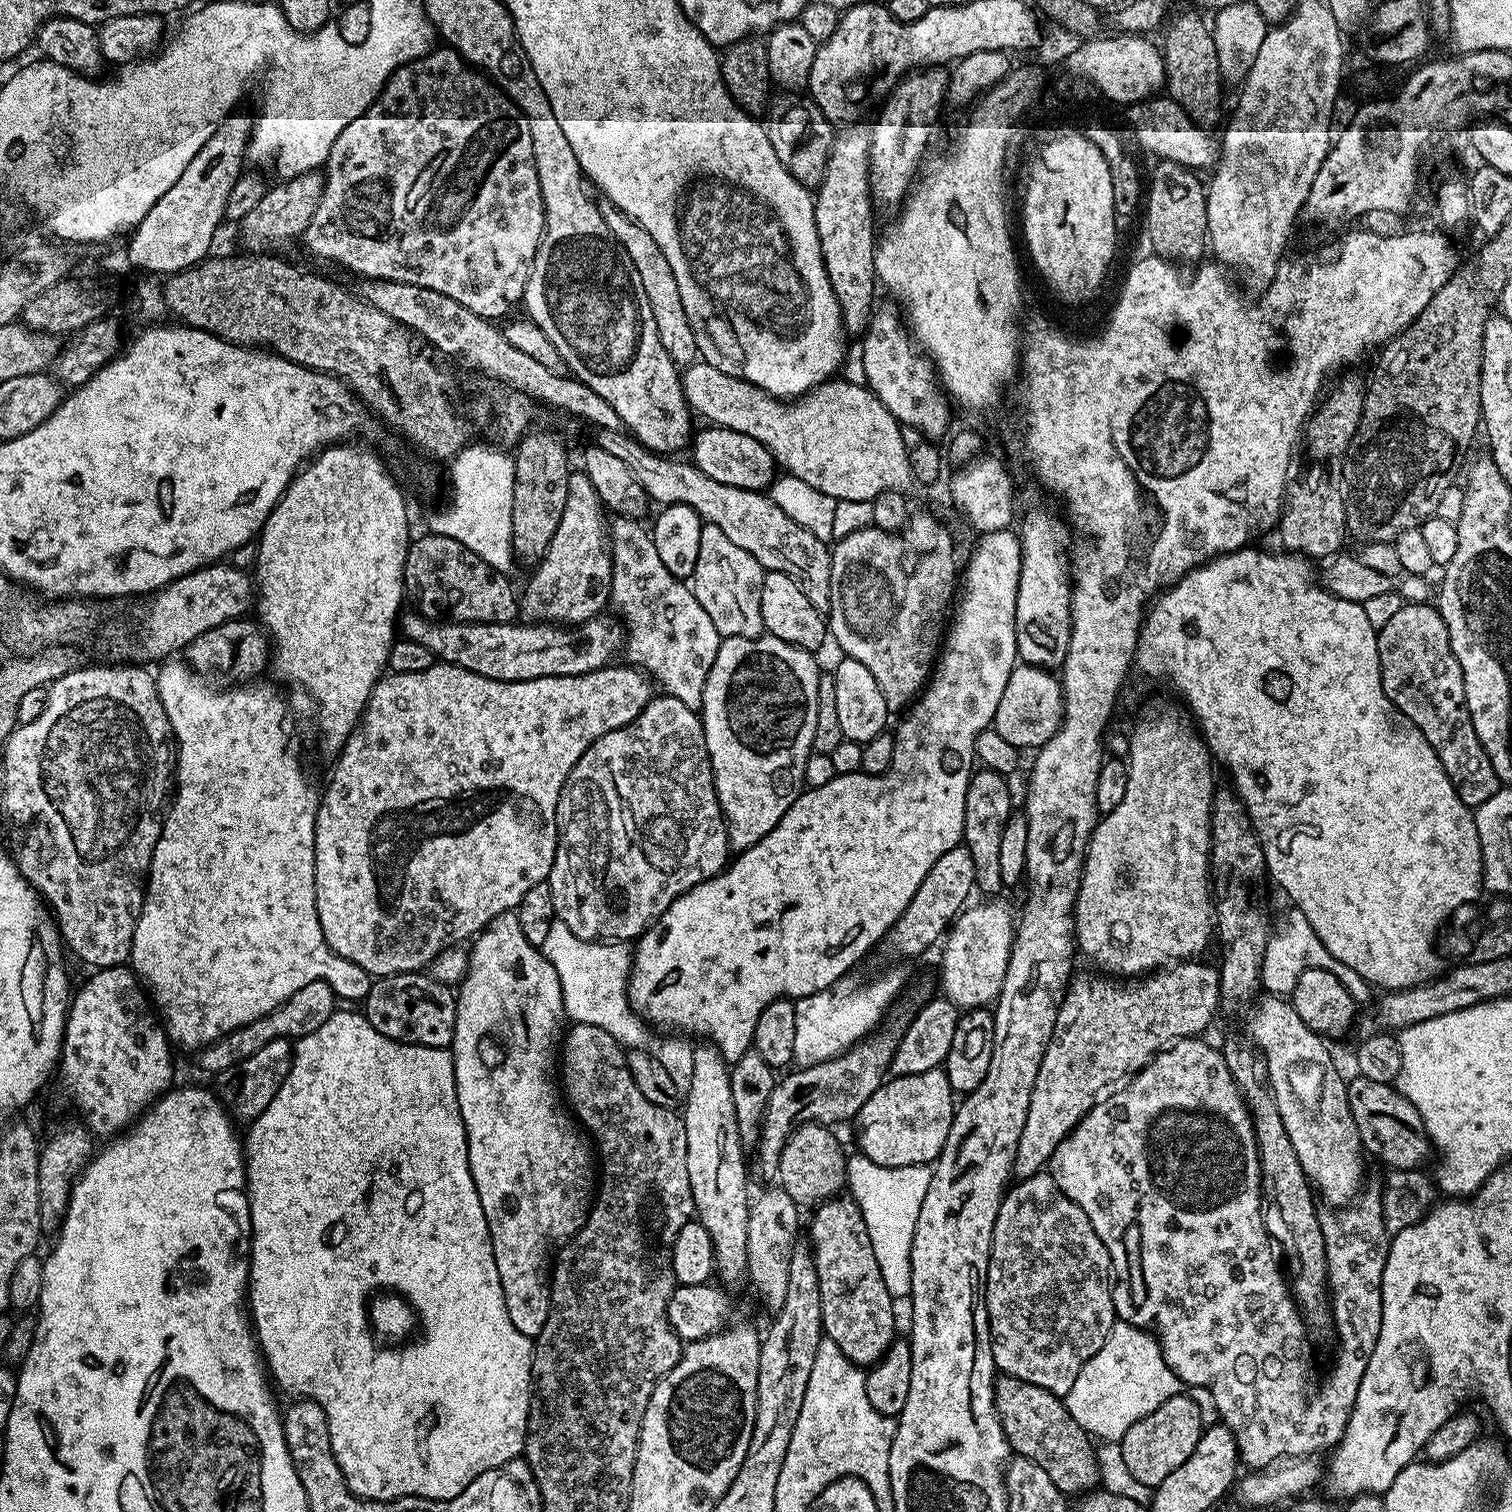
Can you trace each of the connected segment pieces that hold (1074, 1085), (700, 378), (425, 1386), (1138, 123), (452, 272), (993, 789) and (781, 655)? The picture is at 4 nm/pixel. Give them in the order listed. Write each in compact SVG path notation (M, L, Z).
M1176 962L1165 967L1162 975L1168 980L1154 980L1155 977L1148 976L1140 984L1095 974L1077 975L1069 983L1046 1054L1042 1054L1042 1062L1038 1066L1038 1078L1034 1078L1034 1090L1026 1110L1026 1126L1022 1126L1022 1138L1018 1138L1018 1150L1012 1163L1013 1177L1037 1175L1047 1165L1054 1150L1058 1150L1058 1142L1067 1138L1076 1123L1098 1103L1099 1092L1107 1084L1114 1083L1127 1068L1145 1068L1157 1052L1164 1051L1177 1040L1199 1037L1211 1026L1220 1006L1220 970L1213 965L1211 968L1208 964L1196 963L1200 962Z
M703 362L687 365L682 372L684 396L693 413L705 416L705 421L721 428L738 430L758 438L762 446L772 451L777 465L797 476L807 485L820 488L822 494L839 500L873 501L880 492L898 492L913 487L912 467L908 457L910 448L904 445L905 429L899 420L882 406L872 389L863 383L851 384L848 380L833 378L812 389L803 398L795 402L779 396L772 396L766 390L754 386L749 380L731 376L714 366Z
M337 1010L337 1011L335 1011L335 1012L332 1012L332 1013L331 1013L331 1014L330 1014L330 1018L326 1018L326 1022L322 1022L322 1026L318 1026L318 1030L317 1030L317 1031L316 1031L316 1032L315 1032L315 1033L314 1033L314 1034L306 1034L306 1035L305 1035L305 1036L302 1036L302 1037L299 1037L299 1039L297 1039L297 1040L296 1040L296 1041L295 1041L295 1044L294 1044L294 1051L293 1051L293 1054L292 1054L292 1065L291 1065L291 1066L290 1066L290 1070L289 1070L289 1071L288 1071L288 1073L286 1073L286 1075L284 1075L284 1081L283 1081L283 1082L282 1082L282 1086L278 1086L278 1094L274 1094L274 1102L270 1102L270 1106L266 1106L266 1110L262 1110L262 1114L261 1114L261 1115L260 1115L260 1117L259 1117L259 1118L257 1118L257 1120L254 1120L254 1121L251 1121L251 1124L250 1124L250 1127L249 1127L249 1128L252 1128L252 1129L250 1129L250 1130L249 1130L249 1132L248 1132L248 1136L247 1136L247 1132L246 1132L246 1191L247 1191L247 1193L248 1193L248 1205L249 1205L249 1206L250 1206L250 1222L251 1222L251 1223L252 1223L252 1231L251 1231L251 1233L250 1233L250 1239L251 1239L251 1241L252 1241L252 1254L251 1254L251 1257L250 1257L250 1259L249 1259L249 1261L248 1261L248 1294L247 1294L247 1297L246 1297L246 1300L247 1300L247 1303L248 1303L248 1304L249 1304L249 1305L250 1305L250 1323L251 1323L251 1325L252 1325L252 1327L253 1327L253 1329L254 1329L254 1331L255 1331L255 1333L256 1333L256 1339L257 1339L257 1341L258 1341L258 1343L259 1343L259 1345L260 1345L260 1351L261 1351L261 1353L262 1353L262 1355L263 1355L263 1357L264 1357L264 1359L265 1359L265 1361L266 1361L266 1368L267 1368L267 1371L268 1371L268 1372L269 1372L269 1373L270 1373L270 1376L271 1376L271 1379L272 1379L272 1380L273 1380L273 1381L275 1381L275 1383L276 1383L276 1380L277 1380L277 1382L278 1382L278 1383L280 1383L280 1388L281 1388L281 1390L282 1390L282 1391L284 1391L284 1392L285 1392L285 1394L286 1394L286 1395L288 1395L288 1396L292 1396L292 1397L288 1397L288 1398L303 1398L303 1399L305 1399L305 1400L313 1400L313 1401L314 1401L314 1402L318 1402L318 1406L322 1406L322 1410L323 1410L323 1411L324 1411L324 1413L325 1413L325 1414L326 1414L326 1422L327 1422L327 1423L328 1423L328 1429L329 1429L329 1430L330 1430L330 1446L331 1446L331 1447L332 1447L332 1453L333 1453L333 1454L334 1454L334 1458L335 1458L335 1459L336 1459L336 1461L337 1461L337 1462L338 1462L338 1466L339 1466L339 1467L340 1467L340 1469L341 1469L341 1470L342 1470L342 1474L343 1474L343 1475L344 1475L344 1481L346 1481L346 1483L347 1483L347 1484L348 1484L348 1488L349 1488L349 1489L350 1489L350 1491L351 1491L351 1492L352 1492L352 1493L353 1493L353 1494L354 1494L354 1495L355 1495L355 1496L361 1496L361 1498L362 1498L362 1499L364 1499L364 1500L397 1500L397 1499L398 1499L398 1498L402 1498L402 1497L403 1497L403 1496L421 1496L421 1497L422 1497L422 1498L426 1498L426 1499L427 1499L427 1500L448 1500L448 1499L449 1499L449 1498L450 1498L450 1497L451 1497L451 1496L453 1496L453 1494L455 1494L455 1493L458 1493L458 1492L461 1492L461 1491L462 1491L462 1490L466 1490L466 1486L467 1486L467 1485L468 1485L468 1484L469 1484L469 1483L470 1483L470 1482L474 1482L474 1478L475 1478L475 1477L476 1477L476 1476L481 1476L481 1475L482 1475L482 1474L486 1474L486 1470L494 1470L494 1469L495 1469L495 1468L497 1468L497 1467L498 1467L498 1466L502 1466L502 1465L503 1465L503 1464L505 1464L505 1463L506 1463L506 1462L510 1462L510 1461L511 1461L511 1460L514 1460L514 1459L517 1459L517 1456L518 1456L518 1454L520 1454L520 1453L523 1453L523 1450L524 1450L524 1433L525 1433L525 1431L527 1431L527 1428L528 1428L528 1411L529 1411L529 1410L530 1410L530 1406L531 1406L531 1405L532 1405L532 1349L533 1349L533 1347L534 1347L534 1340L533 1340L533 1337L531 1337L531 1336L527 1336L527 1335L526 1335L526 1334L522 1334L522 1330L517 1330L517 1329L516 1329L516 1328L515 1328L515 1327L514 1327L514 1322L510 1322L510 1314L506 1314L506 1298L505 1298L505 1297L504 1297L504 1295L503 1295L503 1294L502 1294L502 1282L501 1282L501 1281L500 1281L500 1279L499 1279L499 1278L498 1278L498 1266L497 1266L497 1265L496 1265L496 1263L495 1263L495 1262L494 1262L494 1254L493 1254L493 1253L492 1253L492 1243L491 1243L491 1242L490 1242L490 1234L489 1234L489 1233L488 1233L488 1227L487 1227L487 1226L486 1226L486 1214L482 1214L482 1202L478 1202L478 1190L477 1190L477 1189L476 1189L476 1187L475 1187L475 1186L474 1186L474 1178L473 1178L473 1177L472 1177L472 1175L471 1175L471 1174L470 1174L470 1162L469 1162L469 1161L468 1161L468 1139L467 1139L467 1138L466 1138L466 1126L465 1126L465 1125L464 1125L464 1124L461 1124L461 1122L460 1122L460 1107L459 1107L459 1106L458 1106L458 1094L457 1094L457 1093L456 1093L456 1092L455 1092L455 1090L454 1090L454 1081L453 1081L453 1078L452 1078L452 1071L453 1071L453 1070L454 1070L454 1062L453 1062L453 1061L452 1061L452 1053L451 1053L451 1051L448 1051L448 1050L430 1050L430 1049L429 1049L429 1048L427 1048L427 1047L426 1047L426 1046L422 1046L422 1045L421 1045L421 1044L403 1044L403 1042L401 1042L401 1041L400 1041L400 1040L391 1040L391 1039L390 1039L390 1038L386 1038L386 1037L385 1037L385 1036L383 1036L383 1035L382 1035L382 1034L378 1034L378 1030L374 1030L374 1026L370 1026L370 1022L369 1022L369 1021L368 1021L368 1019L367 1019L367 1018L365 1018L365 1016L364 1016L364 1013L363 1013L363 1011L360 1011L360 1010L356 1010L356 1012L343 1012L343 1010Z
M1149 98L1143 102L1137 102L1127 109L1128 120L1136 131L1137 142L1150 155L1156 156L1157 161L1169 160L1193 170L1215 169L1221 156L1221 141L1217 137L1215 140L1209 129L1195 124L1186 114L1186 110L1178 106L1178 102L1170 98L1156 99Z
M440 46L429 52L428 55L421 58L421 60L411 60L408 64L400 65L394 75L384 83L384 89L377 94L369 108L367 108L361 116L354 118L354 122L350 122L346 126L346 130L342 130L342 134L338 134L338 138L334 138L334 146L330 146L330 154L328 155L328 163L326 165L326 171L323 173L323 178L324 193L318 202L318 210L314 210L314 218L310 218L310 226L306 226L302 237L302 243L304 243L318 259L333 260L334 263L341 264L342 267L349 268L352 272L357 272L357 277L365 280L410 282L410 286L420 286L429 290L438 290L439 293L446 294L449 298L454 298L455 301L466 306L468 310L472 310L474 314L478 314L482 318L493 322L499 321L499 316L506 315L515 304L517 307L517 305L523 301L526 282L530 278L530 270L534 266L534 258L538 254L540 240L544 237L544 199L542 198L542 186L538 186L538 170L534 166L534 142L530 134L530 126L515 102L513 102L505 92L500 91L483 72L473 70L469 67L458 52L453 52L452 49L447 46Z
M987 770L973 771L972 781L966 790L966 814L964 815L963 847L970 850L970 858L974 858L976 871L976 888L979 891L996 894L1005 887L1002 882L1002 869L1000 869L1000 843L1002 830L1012 816L1012 792L1008 789L1009 781L997 772Z
M770 635L757 636L755 640L750 638L738 638L737 636L725 636L721 639L720 649L714 658L714 666L710 666L710 674L706 678L706 686L702 690L702 706L698 709L698 715L704 722L704 737L706 738L706 750L710 754L710 766L714 774L714 786L718 794L718 802L724 811L724 819L728 826L728 843L733 849L743 850L754 846L790 810L790 806L805 791L804 771L809 755L813 753L814 725L818 722L818 682L822 675L822 669L816 665L816 660L811 651L799 648L790 642L782 642L782 638L774 638Z

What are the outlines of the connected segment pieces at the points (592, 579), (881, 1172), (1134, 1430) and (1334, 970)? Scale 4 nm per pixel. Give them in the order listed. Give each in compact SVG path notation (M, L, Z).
M573 471L568 478L566 510L562 510L562 522L558 522L558 530L554 530L554 538L550 538L550 546L546 550L546 554L541 558L539 564L531 569L532 577L529 578L524 592L522 588L522 595L518 600L518 608L525 621L547 622L557 626L579 626L586 623L587 620L592 620L594 617L601 615L609 607L612 598L612 550L610 547L610 520L607 515L605 517L604 515L606 515L606 509L603 502L600 501L600 495L594 490L590 478L586 478L583 471Z
M863 1154L855 1155L847 1157L847 1187L850 1189L852 1199L860 1207L860 1213L866 1222L866 1230L870 1234L870 1246L874 1246L874 1258L878 1258L878 1270L882 1270L882 1282L886 1282L886 1290L890 1290L890 1294L894 1298L907 1297L912 1290L910 1246L914 1242L914 1226L918 1226L918 1210L922 1210L922 1198L926 1198L930 1186L932 1168L922 1164L887 1168L878 1166Z
M1181 1394L1162 1402L1158 1410L1146 1414L1146 1418L1134 1420L1130 1430L1126 1430L1124 1437L1118 1442L1122 1450L1122 1459L1126 1461L1126 1470L1153 1490L1167 1478L1198 1446L1200 1436L1204 1433L1206 1425L1200 1407L1191 1395Z
M1292 906L1289 907L1289 912L1285 914L1281 924L1277 928L1275 925L1267 942L1260 971L1263 991L1281 998L1291 997L1294 986L1298 986L1298 978L1302 978L1302 974L1311 968L1330 970L1330 974L1334 974L1334 978L1338 978L1338 982L1342 982L1342 986L1346 986L1346 994L1350 994L1350 998L1354 998L1357 1006L1373 1003L1373 985L1364 980L1362 974L1358 974L1358 970L1350 970L1350 966L1346 966L1346 962L1338 962L1338 958L1334 958L1334 954L1330 954L1330 950L1326 950L1326 946L1322 946L1318 934L1314 934L1310 922L1306 922L1306 914L1302 914L1295 906Z

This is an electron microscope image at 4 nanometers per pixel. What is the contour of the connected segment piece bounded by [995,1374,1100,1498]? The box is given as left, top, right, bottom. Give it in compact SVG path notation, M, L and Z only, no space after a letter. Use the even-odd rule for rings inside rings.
M997 1375L996 1378L996 1412L1000 1415L1002 1430L1008 1439L1008 1447L1017 1457L1034 1462L1046 1470L1050 1482L1058 1486L1058 1490L1064 1493L1065 1497L1083 1497L1093 1491L1100 1484L1100 1467L1096 1461L1096 1448L1093 1437L1074 1422L1074 1418L1068 1413L1068 1405L1061 1397L1045 1388L1022 1382L1013 1376Z

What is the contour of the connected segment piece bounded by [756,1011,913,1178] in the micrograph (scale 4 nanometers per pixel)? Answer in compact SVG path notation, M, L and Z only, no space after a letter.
M911 1011L895 1012L875 1032L865 1036L859 1044L853 1044L841 1056L796 1070L800 1072L789 1071L784 1074L789 1076L781 1075L777 1079L760 1124L760 1153L756 1156L756 1168L762 1175L770 1178L776 1176L782 1150L795 1129L804 1124L837 1126L843 1120L851 1121L859 1114L866 1098L870 1098L870 1094L874 1094L874 1090L878 1090L889 1075L888 1067L894 1058L894 1050L912 1021Z

